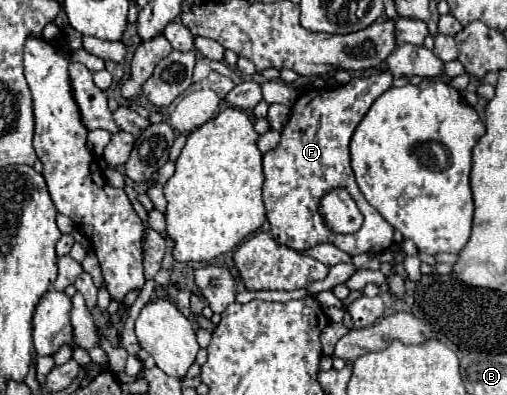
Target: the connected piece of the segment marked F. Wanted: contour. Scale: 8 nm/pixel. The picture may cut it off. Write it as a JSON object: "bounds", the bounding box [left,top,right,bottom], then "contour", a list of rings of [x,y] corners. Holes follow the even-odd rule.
{"bounds":[262,72,394,256],"contour":[[[382,72],[370,78],[352,78],[344,86],[310,90],[298,98],[292,108],[288,124],[280,132],[280,142],[274,150],[262,156],[264,188],[262,200],[270,222],[272,238],[294,250],[308,250],[312,246],[330,242],[342,252],[356,256],[364,252],[378,254],[394,244],[394,228],[372,208],[360,194],[350,168],[350,138],[372,106],[372,102],[392,86],[392,74]],[[336,188],[348,190],[364,216],[364,224],[356,234],[334,234],[322,214],[318,214],[320,198]]]}

